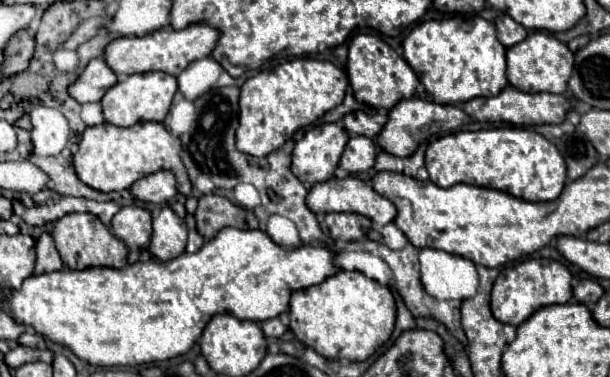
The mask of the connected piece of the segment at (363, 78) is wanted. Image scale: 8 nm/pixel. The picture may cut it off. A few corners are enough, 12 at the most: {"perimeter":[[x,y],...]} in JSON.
{"perimeter":[[355,34],[346,73],[355,98],[391,110],[417,76],[381,38]]}

